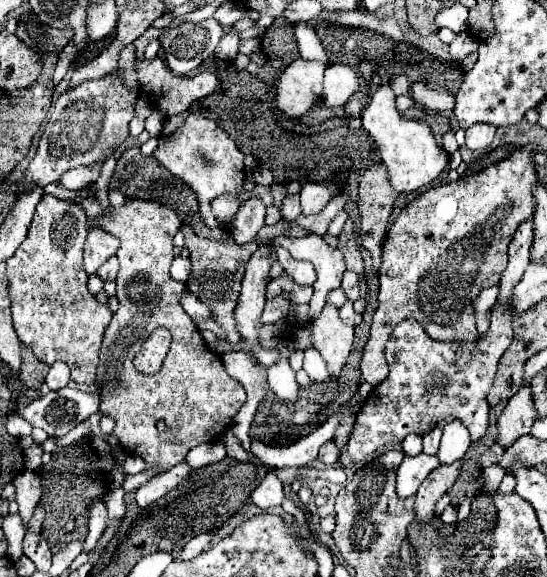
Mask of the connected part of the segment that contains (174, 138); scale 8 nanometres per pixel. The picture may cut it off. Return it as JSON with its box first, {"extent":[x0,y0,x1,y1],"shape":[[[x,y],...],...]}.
{"extent":[153,113,245,228],"shape":[[[179,113],[166,119],[163,130],[159,136],[159,148],[153,154],[157,162],[175,178],[185,182],[197,196],[199,202],[199,214],[205,222],[205,226],[213,228],[217,226],[217,220],[211,212],[209,202],[217,194],[237,194],[243,190],[245,182],[245,166],[243,166],[243,154],[239,152],[237,144],[225,134],[217,122],[196,113]]]}

